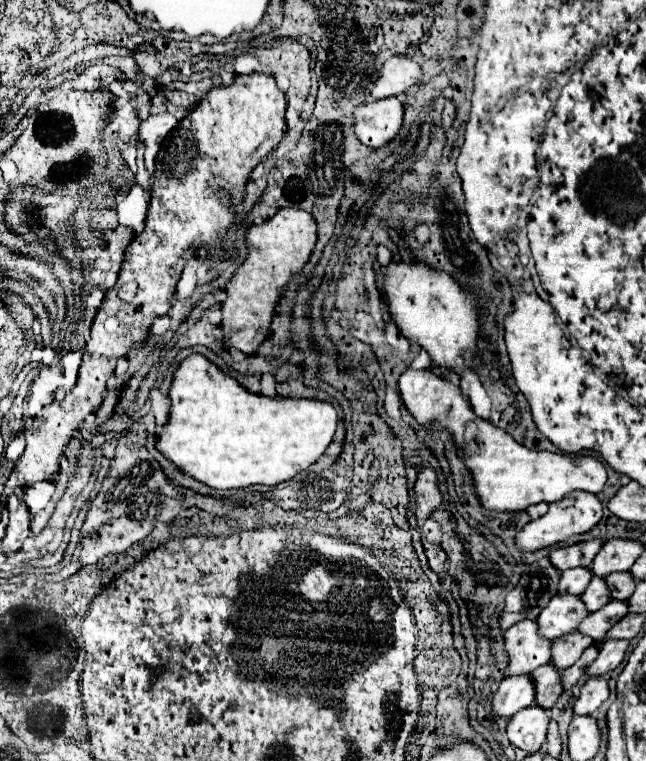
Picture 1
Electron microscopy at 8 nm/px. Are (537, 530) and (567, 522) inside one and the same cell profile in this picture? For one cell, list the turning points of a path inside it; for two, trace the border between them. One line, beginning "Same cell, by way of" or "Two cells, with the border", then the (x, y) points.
Same cell, by way of (558, 521)

